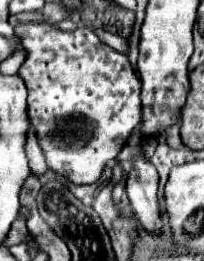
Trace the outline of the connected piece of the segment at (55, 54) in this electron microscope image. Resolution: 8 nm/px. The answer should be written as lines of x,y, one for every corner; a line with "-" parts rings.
16,26
16,32
22,36
22,46
26,50
26,60
20,66
18,76
24,80
24,84
28,88
28,116
30,116
30,124
36,130
38,144
40,144
42,152
44,152
44,158
46,158
48,168
54,170
56,174
64,176
68,182
72,182
76,186
98,182
100,176
102,176
102,172
104,172
104,168
106,168
106,164
110,160
116,160
116,156
122,152
126,140
130,138
132,130
140,124
140,78
138,78
136,70
132,68
128,56
118,54
116,50
104,46
98,40
98,36
92,32
92,28
80,28
80,30
74,30
74,32
58,32
52,26

